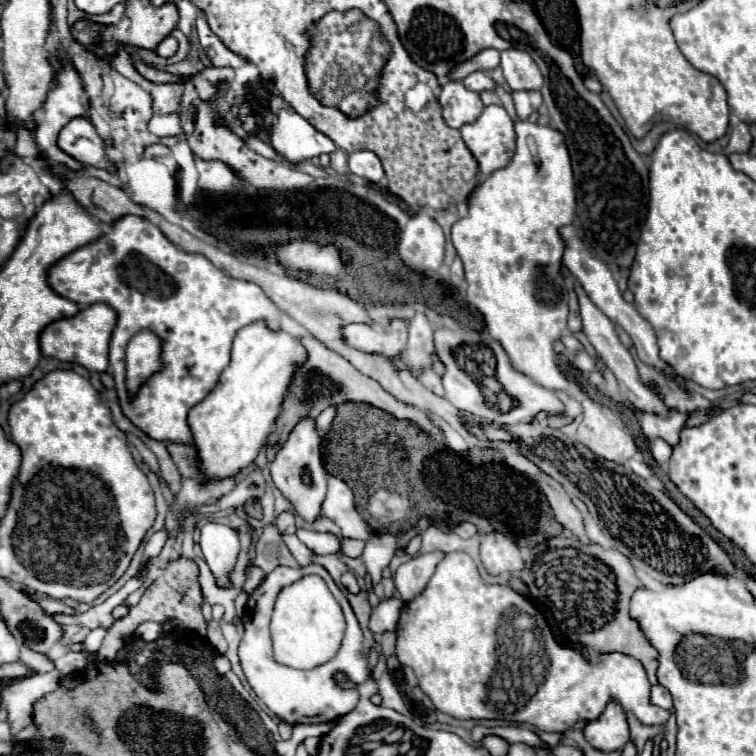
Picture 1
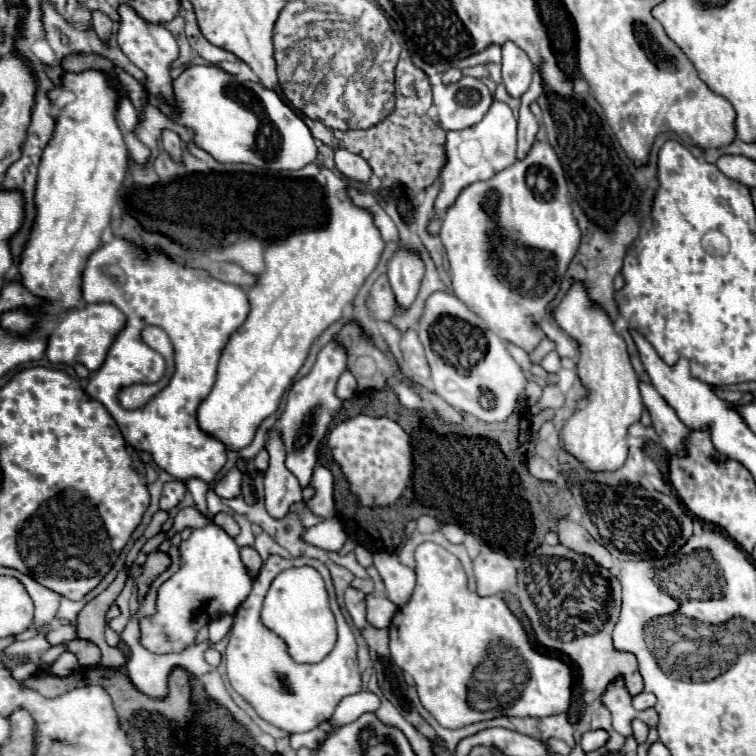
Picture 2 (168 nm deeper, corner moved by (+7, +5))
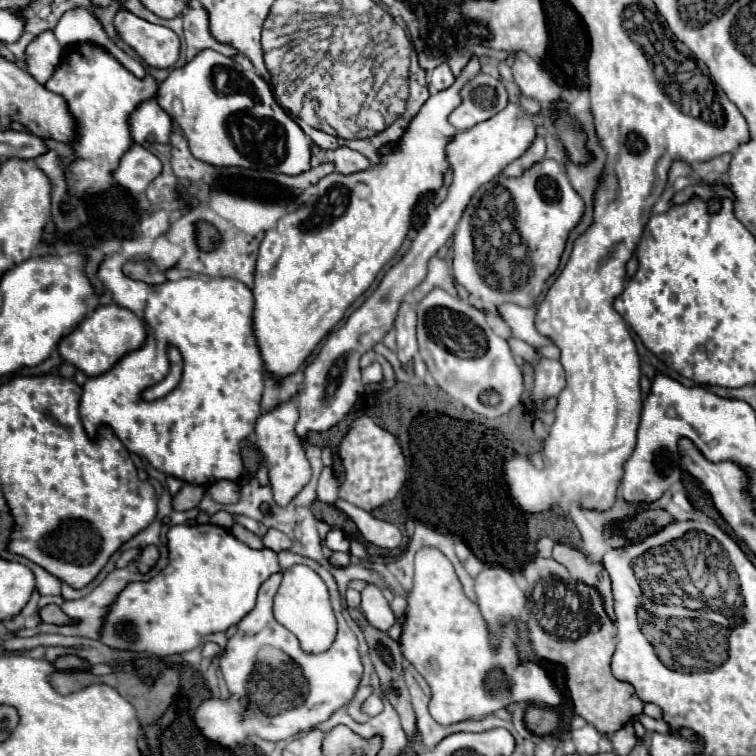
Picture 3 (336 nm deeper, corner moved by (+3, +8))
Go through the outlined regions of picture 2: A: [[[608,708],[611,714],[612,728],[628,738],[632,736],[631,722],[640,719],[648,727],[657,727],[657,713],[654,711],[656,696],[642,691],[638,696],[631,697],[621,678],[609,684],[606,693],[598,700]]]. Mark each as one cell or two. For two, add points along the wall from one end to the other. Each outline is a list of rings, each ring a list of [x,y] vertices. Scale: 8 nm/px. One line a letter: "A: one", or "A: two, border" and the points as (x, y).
A: two, border (633, 697), (632, 704), (637, 709), (642, 710), (652, 707)

